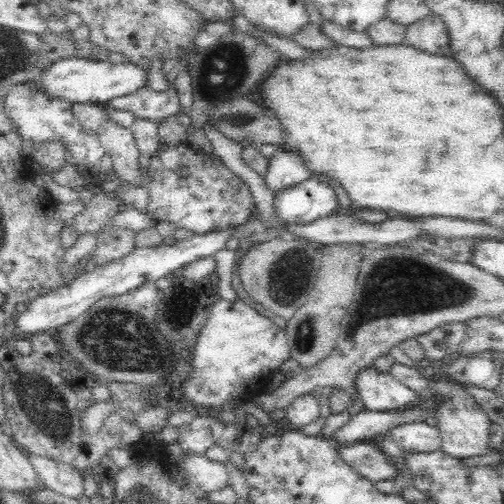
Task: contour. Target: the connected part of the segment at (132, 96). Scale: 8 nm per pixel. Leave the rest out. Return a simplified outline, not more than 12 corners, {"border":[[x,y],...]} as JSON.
{"border":[[174,85],[164,92],[144,86],[112,98],[109,110],[158,120],[180,112]]}

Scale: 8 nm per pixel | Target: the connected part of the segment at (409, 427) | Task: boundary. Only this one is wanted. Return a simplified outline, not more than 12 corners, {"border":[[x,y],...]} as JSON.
{"border":[[426,421],[390,428],[408,453],[441,448],[440,429]]}

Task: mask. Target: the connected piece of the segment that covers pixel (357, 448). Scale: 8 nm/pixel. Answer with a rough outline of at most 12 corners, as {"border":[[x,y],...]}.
{"border":[[372,441],[339,446],[346,464],[373,483],[394,481],[390,456]]}

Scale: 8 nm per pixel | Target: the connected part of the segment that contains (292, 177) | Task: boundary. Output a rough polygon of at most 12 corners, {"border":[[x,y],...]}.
{"border":[[280,146],[264,184],[275,193],[312,177],[300,153]]}

